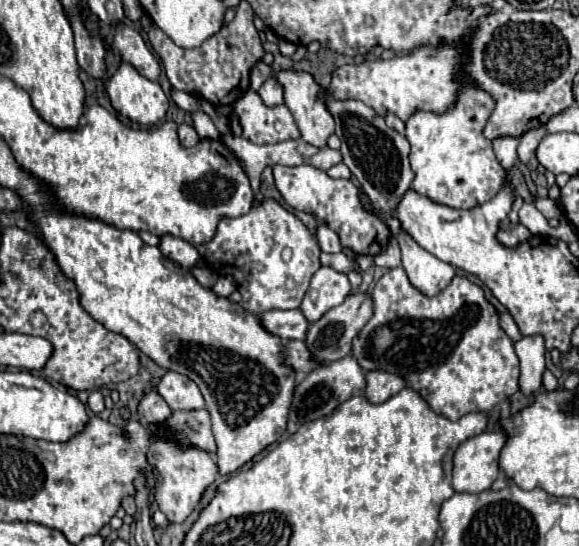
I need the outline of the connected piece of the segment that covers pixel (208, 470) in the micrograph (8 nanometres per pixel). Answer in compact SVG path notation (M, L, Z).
M159 431L159 439L151 443L149 461L151 465L155 465L155 469L161 475L161 483L155 495L159 509L165 513L165 517L171 523L183 523L191 515L191 511L199 505L203 491L215 481L217 477L215 461L211 459L209 453L203 453L201 449L183 449L173 441L163 439L161 431Z

